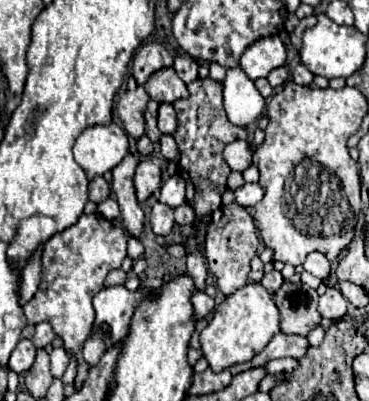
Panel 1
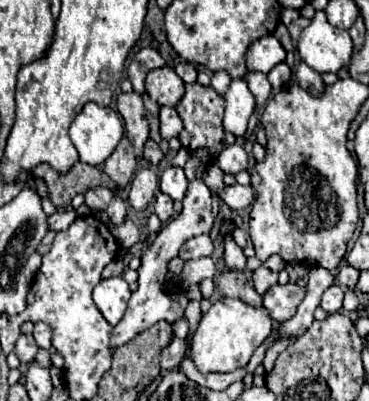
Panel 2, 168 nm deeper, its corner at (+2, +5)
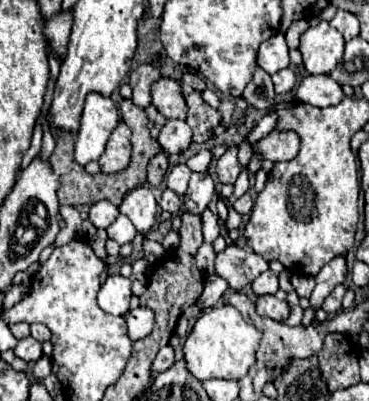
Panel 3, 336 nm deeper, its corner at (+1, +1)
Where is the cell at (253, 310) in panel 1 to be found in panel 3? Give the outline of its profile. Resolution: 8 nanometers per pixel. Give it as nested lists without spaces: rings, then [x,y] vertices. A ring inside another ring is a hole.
[[[213,307],[205,309],[201,317],[195,321],[185,345],[185,363],[189,373],[193,373],[201,383],[207,379],[235,379],[247,375],[249,367],[255,363],[255,351],[261,341],[261,331],[257,331],[253,325],[249,325],[241,313],[231,307]]]

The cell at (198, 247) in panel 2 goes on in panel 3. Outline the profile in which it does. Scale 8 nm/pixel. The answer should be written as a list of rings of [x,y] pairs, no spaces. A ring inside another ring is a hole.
[[[229,243],[215,259],[215,275],[223,277],[233,291],[241,291],[245,285],[253,283],[253,279],[257,279],[265,269],[269,269],[265,259],[235,243]]]

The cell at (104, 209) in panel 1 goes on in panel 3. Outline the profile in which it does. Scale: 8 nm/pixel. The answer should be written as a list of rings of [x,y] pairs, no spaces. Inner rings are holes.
[[[119,215],[115,219],[115,223],[111,223],[107,227],[107,235],[109,235],[109,239],[117,241],[119,245],[125,245],[125,243],[131,243],[133,241],[133,237],[137,235],[137,231],[135,231],[133,223],[125,215]]]

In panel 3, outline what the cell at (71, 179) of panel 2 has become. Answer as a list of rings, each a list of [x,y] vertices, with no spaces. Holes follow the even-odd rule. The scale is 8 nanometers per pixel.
[[[123,101],[121,103],[121,119],[131,125],[131,131],[133,131],[133,137],[131,137],[131,145],[133,145],[133,153],[131,153],[131,163],[125,171],[119,171],[117,175],[105,175],[105,173],[99,173],[99,175],[89,175],[85,171],[85,167],[81,167],[75,159],[73,159],[73,135],[65,133],[63,129],[57,129],[53,127],[53,137],[57,141],[57,147],[53,151],[53,165],[55,165],[55,171],[59,173],[61,177],[61,187],[59,187],[59,203],[61,205],[73,205],[73,207],[81,207],[81,205],[93,205],[97,201],[109,201],[113,205],[121,205],[123,197],[127,191],[135,189],[135,187],[141,187],[147,183],[147,175],[145,175],[145,169],[147,169],[147,163],[151,157],[155,157],[159,151],[161,151],[161,145],[151,139],[151,133],[149,133],[149,119],[147,119],[147,113],[139,107],[133,105],[133,101]]]

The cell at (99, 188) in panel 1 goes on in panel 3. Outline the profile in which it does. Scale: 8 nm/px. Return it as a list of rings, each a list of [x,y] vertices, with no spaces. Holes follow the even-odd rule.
[[[99,201],[95,205],[91,205],[89,209],[89,221],[97,227],[97,229],[107,229],[119,215],[119,209],[109,203],[109,201]]]

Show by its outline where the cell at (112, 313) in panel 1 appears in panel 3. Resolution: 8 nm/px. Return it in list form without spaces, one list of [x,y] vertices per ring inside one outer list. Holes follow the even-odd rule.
[[[113,273],[107,277],[107,281],[101,285],[99,291],[99,307],[111,315],[125,315],[129,311],[131,301],[131,279]]]

